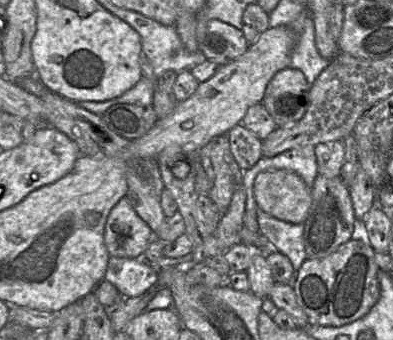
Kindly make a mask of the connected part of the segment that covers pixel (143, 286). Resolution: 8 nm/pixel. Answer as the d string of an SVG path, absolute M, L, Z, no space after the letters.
M110 256L104 279L113 284L123 298L142 295L157 283L158 269L142 259Z

